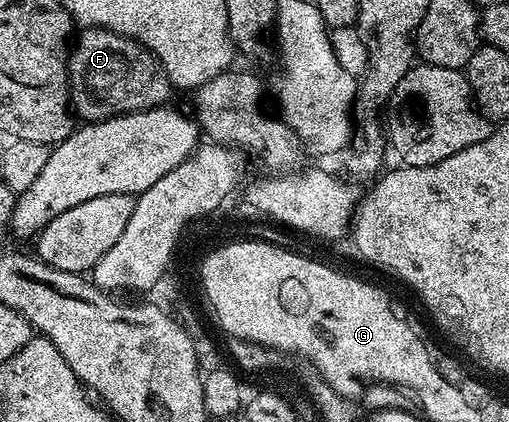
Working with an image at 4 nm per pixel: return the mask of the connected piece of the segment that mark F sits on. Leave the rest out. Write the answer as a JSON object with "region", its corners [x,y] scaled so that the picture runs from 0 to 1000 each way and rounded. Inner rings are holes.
{"region":[[[173,64],[163,76],[147,90],[134,130],[138,246],[151,280],[198,287],[275,258],[306,258],[332,237],[342,204],[289,111],[214,69]]]}

